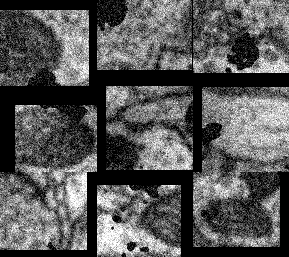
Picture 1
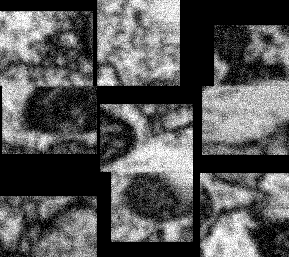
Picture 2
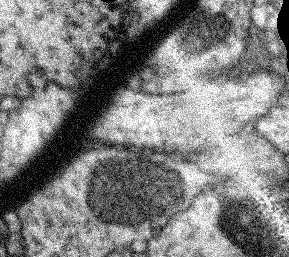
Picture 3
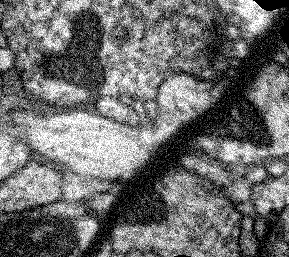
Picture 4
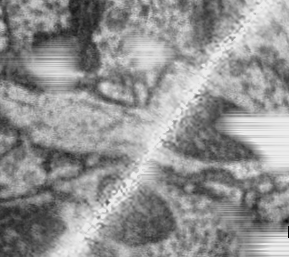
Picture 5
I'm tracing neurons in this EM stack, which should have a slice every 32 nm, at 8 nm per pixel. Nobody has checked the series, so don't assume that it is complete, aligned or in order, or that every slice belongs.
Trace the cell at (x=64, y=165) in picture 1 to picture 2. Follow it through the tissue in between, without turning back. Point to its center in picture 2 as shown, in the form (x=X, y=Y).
(x=118, y=209)

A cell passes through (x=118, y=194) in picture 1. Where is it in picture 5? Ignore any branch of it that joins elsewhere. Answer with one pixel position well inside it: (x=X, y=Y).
(x=115, y=91)

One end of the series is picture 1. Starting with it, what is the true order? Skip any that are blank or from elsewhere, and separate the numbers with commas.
1, 2, 5, 3, 4

